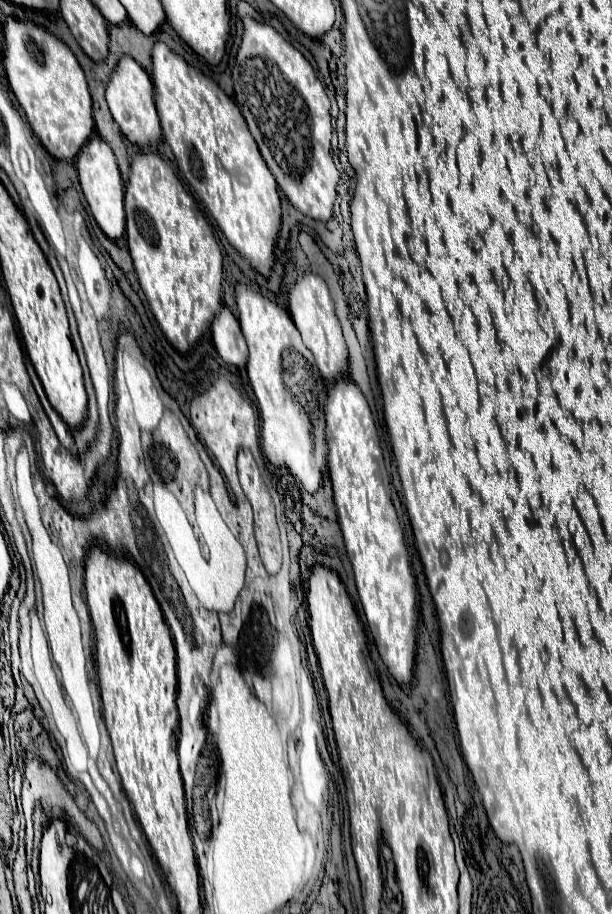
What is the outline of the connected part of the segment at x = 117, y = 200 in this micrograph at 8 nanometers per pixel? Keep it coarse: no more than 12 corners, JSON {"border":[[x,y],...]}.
{"border":[[97,133],[77,155],[83,195],[109,239],[125,233],[125,187]]}

